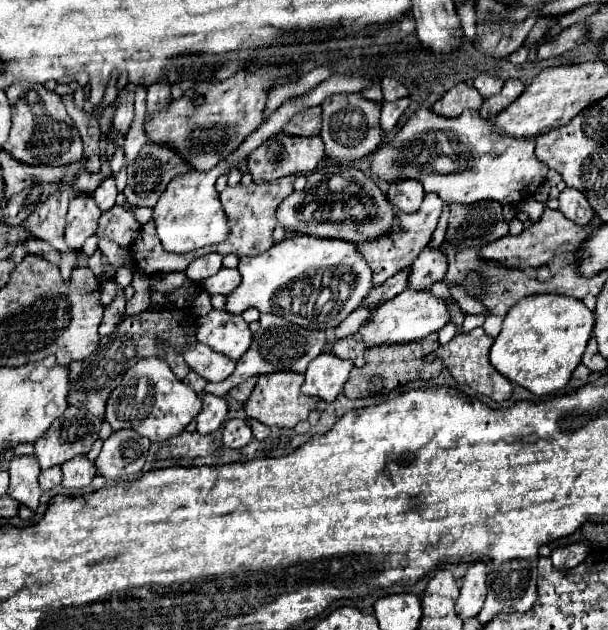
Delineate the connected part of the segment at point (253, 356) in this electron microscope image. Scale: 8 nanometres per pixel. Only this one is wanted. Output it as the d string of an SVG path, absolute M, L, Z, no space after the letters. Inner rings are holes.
M261 315L259 319L261 327L257 333L253 333L251 347L247 353L237 361L235 373L225 379L223 383L207 383L205 393L213 395L225 395L229 389L237 387L245 379L253 375L267 375L267 373L279 373L279 371L293 371L293 373L305 373L309 361L313 361L317 355L321 355L327 339L323 331L311 331L303 327L295 327L293 323L287 323L283 317L277 315Z

